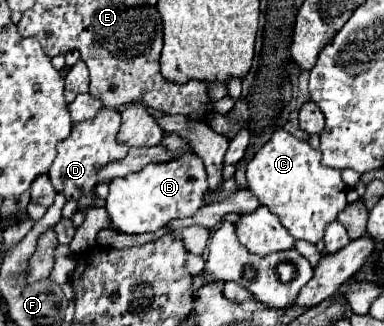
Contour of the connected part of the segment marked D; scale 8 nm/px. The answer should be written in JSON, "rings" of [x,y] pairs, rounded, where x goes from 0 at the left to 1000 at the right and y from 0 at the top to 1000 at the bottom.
{"rings":[[[263,334],[253,359],[232,371],[195,377],[185,396],[185,414],[164,426],[148,445],[148,482],[128,518],[128,549],[148,586],[159,586],[174,610],[201,610],[211,586],[232,592],[253,567],[253,518],[315,488],[331,475],[331,451],[315,451],[305,439],[305,402],[310,402],[310,347],[289,334]]]}

